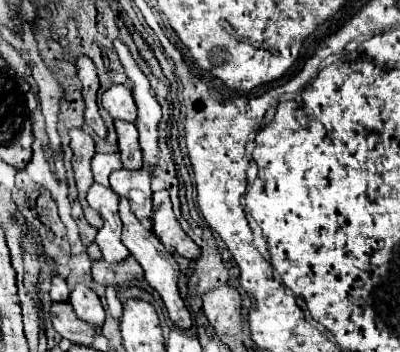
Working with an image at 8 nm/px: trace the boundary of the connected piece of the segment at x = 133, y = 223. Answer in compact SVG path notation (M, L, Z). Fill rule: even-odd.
M121 199L119 201L119 215L123 219L123 245L129 249L129 253L137 259L137 263L145 269L145 279L147 283L161 295L171 321L179 327L179 329L189 329L193 325L191 321L191 313L185 307L181 295L179 295L179 287L177 287L177 261L173 259L173 255L165 249L165 245L157 239L155 233L147 231L145 225L131 213L129 209L129 201Z

